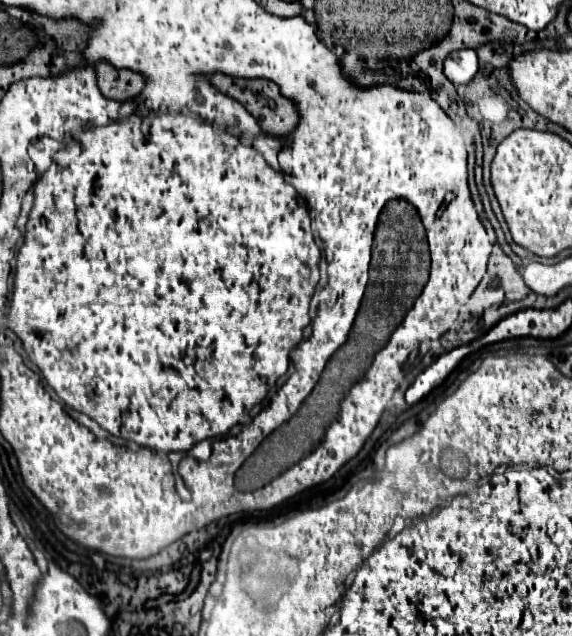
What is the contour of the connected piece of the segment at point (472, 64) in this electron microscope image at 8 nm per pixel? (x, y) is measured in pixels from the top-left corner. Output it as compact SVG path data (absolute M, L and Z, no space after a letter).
M462 49L446 57L444 75L454 85L468 85L478 73L478 55L472 49Z

